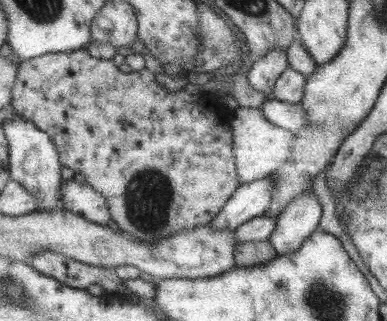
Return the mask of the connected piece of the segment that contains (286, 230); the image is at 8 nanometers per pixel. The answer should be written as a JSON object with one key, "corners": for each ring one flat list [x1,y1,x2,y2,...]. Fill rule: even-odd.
{"corners":[[304,191,304,195,290,201,277,216,276,229,269,242,277,255,294,253,316,231,323,216,323,209,316,193]]}

